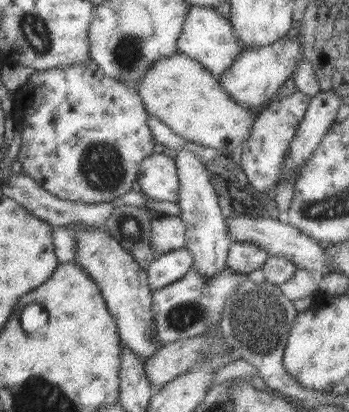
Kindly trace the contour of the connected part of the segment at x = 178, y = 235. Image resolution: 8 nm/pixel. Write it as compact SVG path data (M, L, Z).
M162 215L151 219L150 244L158 255L185 248L186 228L181 217Z

